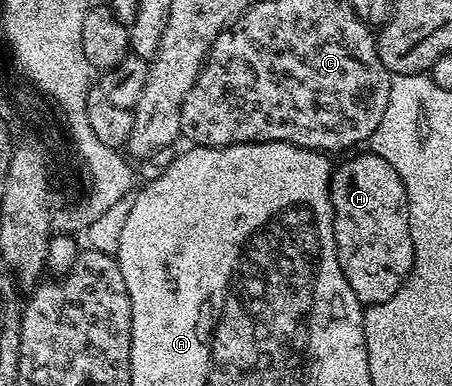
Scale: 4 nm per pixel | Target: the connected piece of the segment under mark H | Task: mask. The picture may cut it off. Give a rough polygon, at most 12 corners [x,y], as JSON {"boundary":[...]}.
{"boundary":[[386,158],[332,173],[338,262],[361,305],[412,270],[408,199]]}

